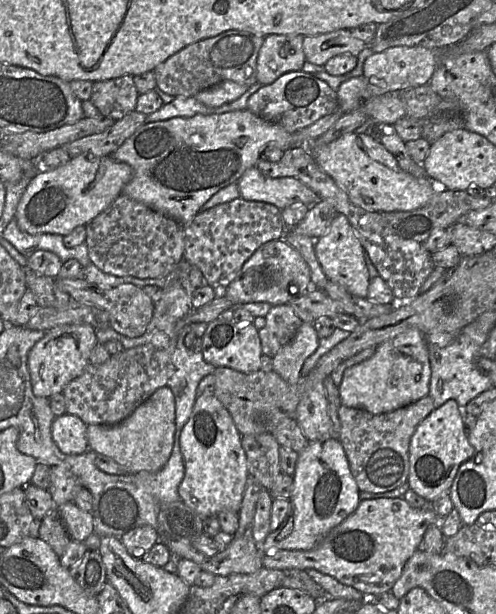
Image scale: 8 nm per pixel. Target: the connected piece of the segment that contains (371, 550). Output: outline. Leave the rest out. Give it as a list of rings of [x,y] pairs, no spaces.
[[[402,497],[377,498],[361,500],[356,510],[329,533],[311,550],[270,550],[262,554],[262,564],[269,569],[277,570],[309,570],[315,569],[351,586],[365,596],[373,596],[391,592],[392,587],[400,578],[407,560],[420,549],[427,528],[441,519],[430,507],[414,508]]]

